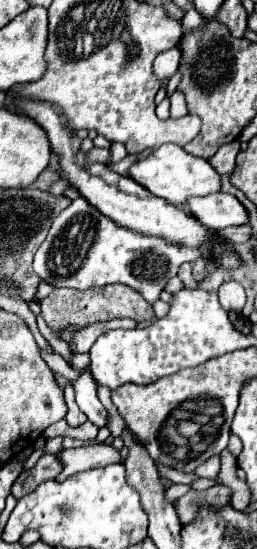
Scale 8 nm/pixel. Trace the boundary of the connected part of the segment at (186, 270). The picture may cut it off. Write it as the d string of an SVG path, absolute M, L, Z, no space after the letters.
M182 264L180 266L180 270L178 270L178 278L182 280L182 284L186 286L186 288L196 288L196 280L192 278L192 264Z

